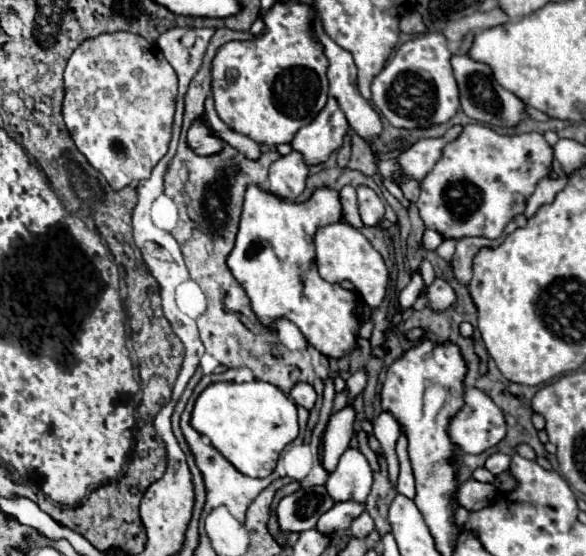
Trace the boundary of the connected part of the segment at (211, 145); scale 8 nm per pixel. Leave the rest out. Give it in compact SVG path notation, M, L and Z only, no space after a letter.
M195 121L189 129L189 135L187 135L187 143L191 145L191 149L199 155L211 155L211 153L217 153L221 147L223 147L223 141L209 135L209 129L201 123L201 121Z

